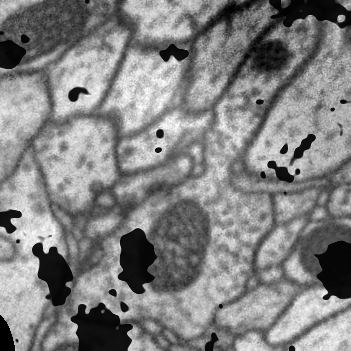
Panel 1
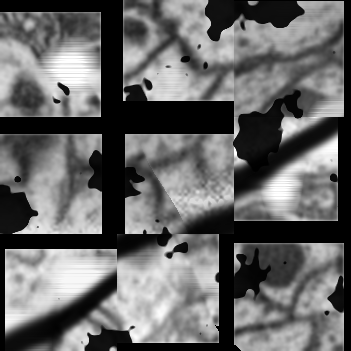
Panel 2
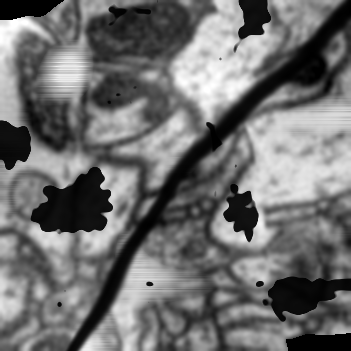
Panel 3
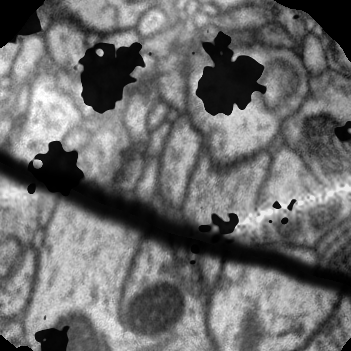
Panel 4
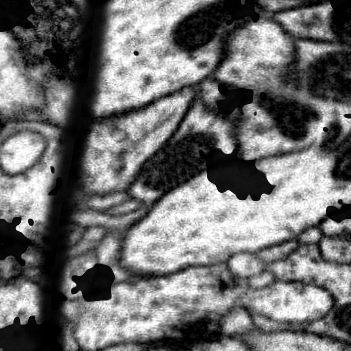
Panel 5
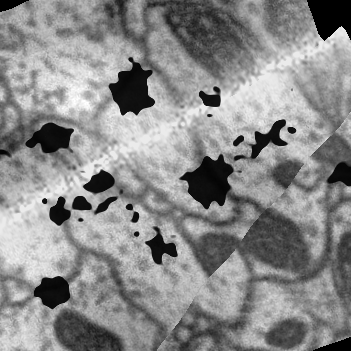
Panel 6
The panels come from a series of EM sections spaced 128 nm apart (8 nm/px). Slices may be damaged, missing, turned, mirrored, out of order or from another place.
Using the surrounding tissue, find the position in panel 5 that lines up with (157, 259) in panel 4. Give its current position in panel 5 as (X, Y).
(241, 132)

